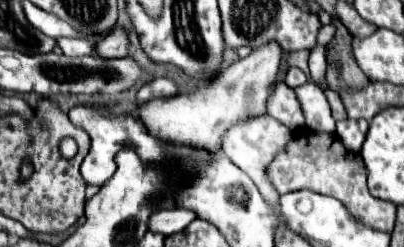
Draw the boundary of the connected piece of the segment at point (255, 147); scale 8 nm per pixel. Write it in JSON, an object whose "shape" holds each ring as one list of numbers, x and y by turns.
{"shape":[[258,116,258,118,248,118,244,124,238,124,238,126,230,128,230,132,224,138,224,154,252,178,252,182,262,192,264,200,272,206,278,204,280,194,272,188,272,184,266,176,266,168,268,168,270,160,278,152,282,152,282,148,288,144,290,136,294,136,294,132,290,128,286,128,284,124,280,124,278,120,274,120,272,116]]}

